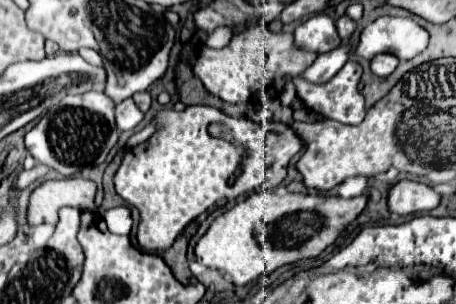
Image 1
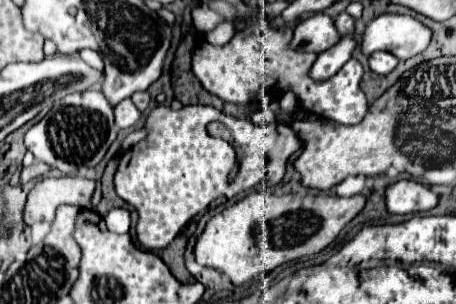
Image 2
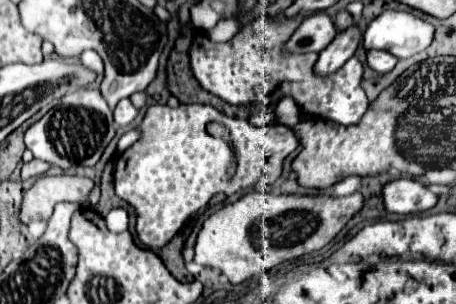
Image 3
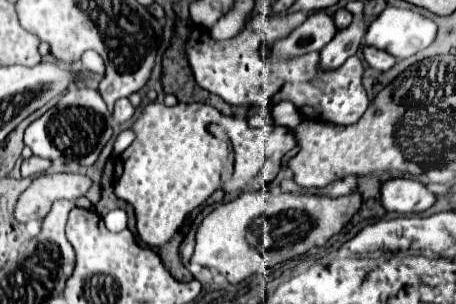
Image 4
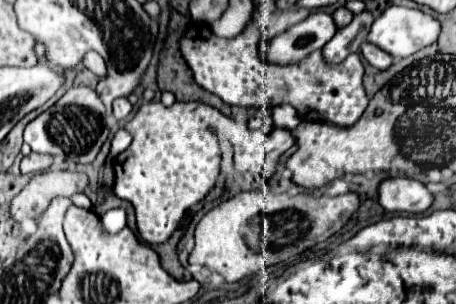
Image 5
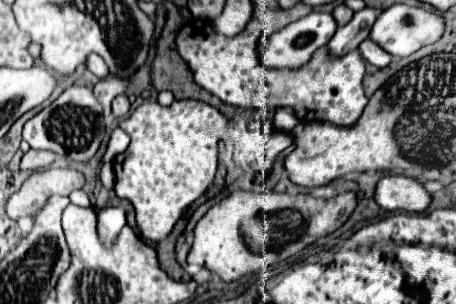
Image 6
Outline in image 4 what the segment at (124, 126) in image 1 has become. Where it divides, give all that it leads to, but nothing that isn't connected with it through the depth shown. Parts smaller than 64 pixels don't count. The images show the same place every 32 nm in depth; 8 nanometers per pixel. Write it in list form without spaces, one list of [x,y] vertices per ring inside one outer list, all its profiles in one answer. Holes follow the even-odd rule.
[[[120,98],[116,104],[114,104],[114,118],[116,122],[128,122],[130,118],[134,116],[134,106],[130,104],[128,98]]]

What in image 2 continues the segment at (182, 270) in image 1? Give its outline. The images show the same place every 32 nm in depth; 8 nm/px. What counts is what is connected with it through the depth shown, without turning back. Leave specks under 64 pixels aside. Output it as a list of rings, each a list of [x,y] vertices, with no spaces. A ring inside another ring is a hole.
[[[186,234],[176,236],[176,240],[172,240],[172,244],[170,244],[166,250],[162,250],[162,254],[160,254],[160,258],[164,260],[164,264],[170,268],[170,272],[172,272],[180,282],[192,282],[192,276],[190,276],[190,272],[188,272],[186,266],[184,266],[186,240],[188,240]]]

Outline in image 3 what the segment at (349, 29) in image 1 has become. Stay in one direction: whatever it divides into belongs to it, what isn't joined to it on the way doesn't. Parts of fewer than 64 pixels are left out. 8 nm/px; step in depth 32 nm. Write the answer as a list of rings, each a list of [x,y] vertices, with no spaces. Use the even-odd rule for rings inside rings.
[[[342,10],[342,12],[338,12],[338,14],[336,14],[336,18],[334,18],[334,24],[336,24],[338,32],[344,32],[344,30],[348,30],[348,28],[354,24],[354,20],[352,20],[350,12]]]

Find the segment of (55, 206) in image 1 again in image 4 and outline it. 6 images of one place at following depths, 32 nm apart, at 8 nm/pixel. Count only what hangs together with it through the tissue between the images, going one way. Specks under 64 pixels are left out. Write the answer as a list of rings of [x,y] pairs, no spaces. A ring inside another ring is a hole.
[[[66,172],[40,174],[16,200],[14,218],[18,222],[42,220],[48,214],[54,200],[60,198],[76,200],[78,196],[84,196],[90,186],[92,180],[84,174],[66,174]]]

